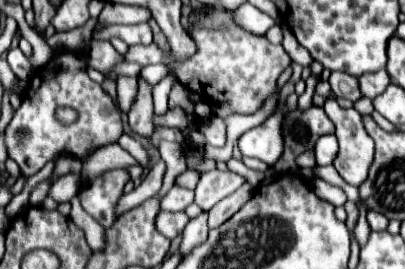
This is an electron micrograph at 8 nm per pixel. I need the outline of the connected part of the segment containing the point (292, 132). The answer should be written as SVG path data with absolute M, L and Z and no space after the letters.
M312 106L306 112L288 112L284 118L284 152L272 168L278 172L296 172L296 158L314 148L314 142L324 134L334 134L334 124L324 108Z

